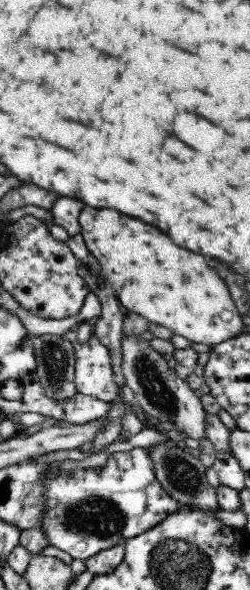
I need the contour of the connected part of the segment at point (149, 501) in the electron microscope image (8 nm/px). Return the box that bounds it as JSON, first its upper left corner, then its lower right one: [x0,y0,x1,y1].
[40,445,180,561]

